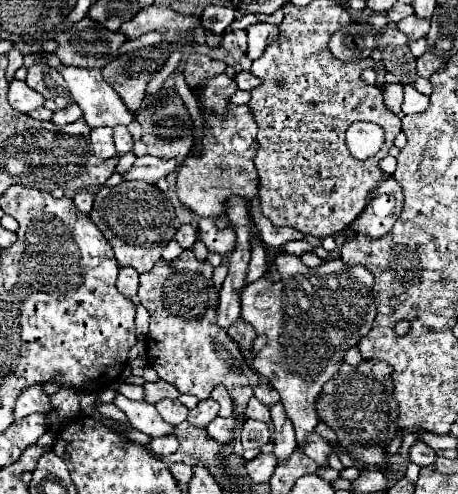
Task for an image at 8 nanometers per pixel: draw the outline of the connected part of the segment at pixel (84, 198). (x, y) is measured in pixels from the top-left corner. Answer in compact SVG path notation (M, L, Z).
M79 191L75 197L73 197L73 201L75 201L75 207L81 211L81 213L89 213L91 211L91 205L93 205L93 195L89 193L89 191Z

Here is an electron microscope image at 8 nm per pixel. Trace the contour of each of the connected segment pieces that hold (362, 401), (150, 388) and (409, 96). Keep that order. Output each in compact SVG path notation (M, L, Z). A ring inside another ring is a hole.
M361 361L359 367L341 363L335 377L325 383L323 399L317 405L319 419L337 433L339 443L347 447L357 461L371 467L387 467L383 453L397 431L393 421L397 417L397 401L393 399L391 385L391 369L387 363Z
M157 379L153 383L145 383L145 401L147 403L157 403L165 397L171 397L171 399L179 397L179 391L175 389L175 385L171 385L163 379Z
M403 85L405 89L405 97L403 97L403 105L401 105L401 111L403 113L419 113L419 111L425 111L429 107L429 97L419 93L413 85Z

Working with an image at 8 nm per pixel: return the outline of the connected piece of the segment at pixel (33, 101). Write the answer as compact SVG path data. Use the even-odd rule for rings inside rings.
M11 81L7 99L9 99L9 105L21 113L29 113L45 103L43 95L37 93L35 89L27 87L25 81Z

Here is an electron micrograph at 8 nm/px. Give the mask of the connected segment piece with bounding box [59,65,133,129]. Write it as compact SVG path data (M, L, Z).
M61 65L59 73L67 81L69 93L83 109L83 117L91 129L105 125L129 125L133 121L133 113L125 109L121 97L111 89L109 83L105 83L99 69L79 69Z

